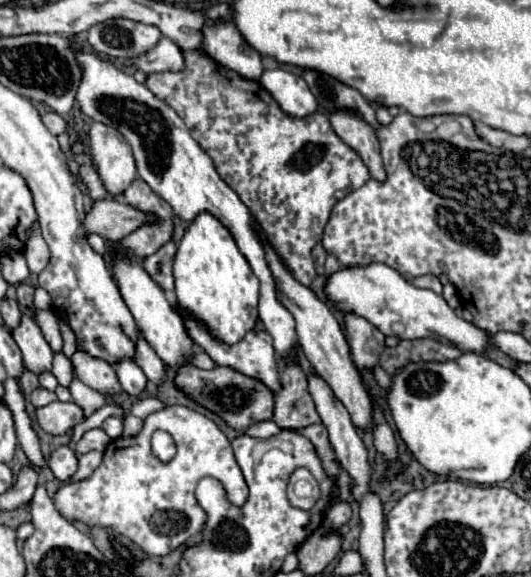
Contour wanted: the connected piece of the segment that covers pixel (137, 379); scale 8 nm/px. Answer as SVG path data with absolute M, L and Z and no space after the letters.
M123 359L123 361L117 363L117 377L119 377L119 383L121 383L123 391L129 393L131 397L139 397L147 387L145 373L131 359Z

